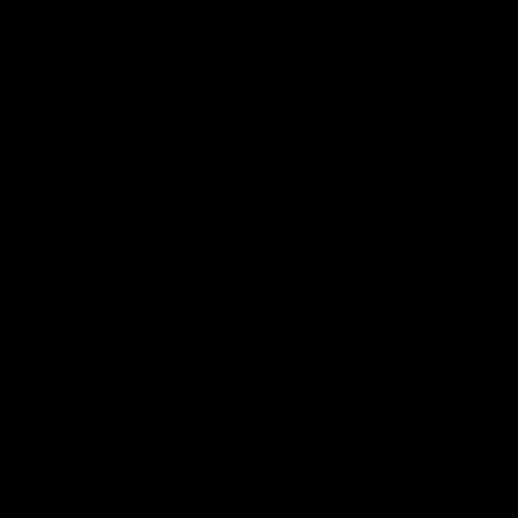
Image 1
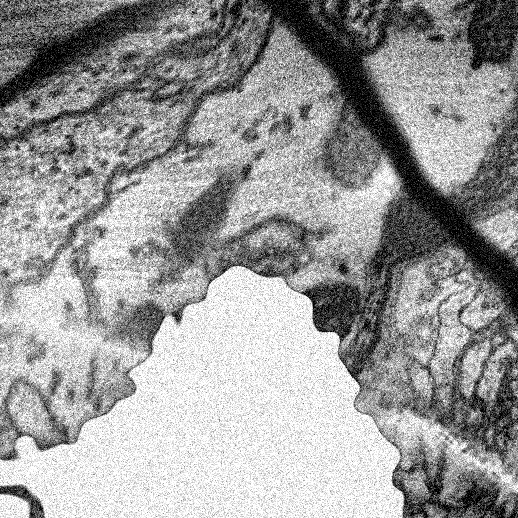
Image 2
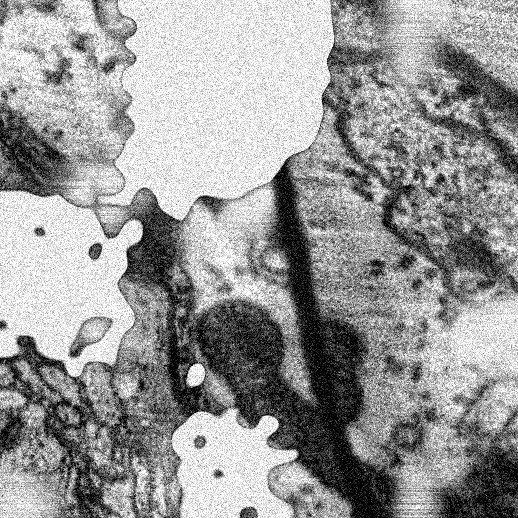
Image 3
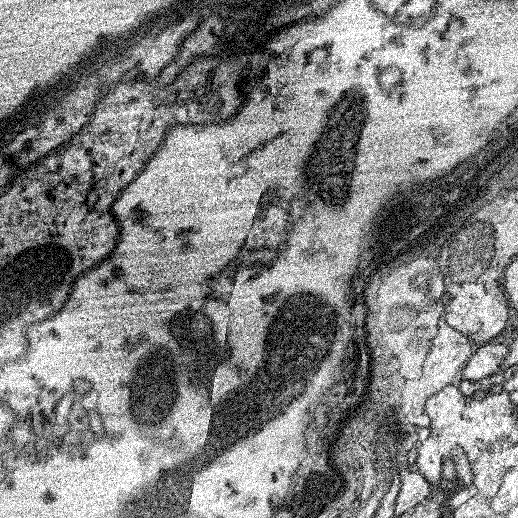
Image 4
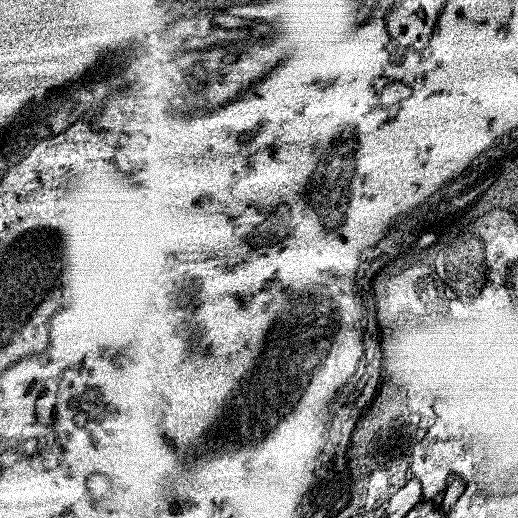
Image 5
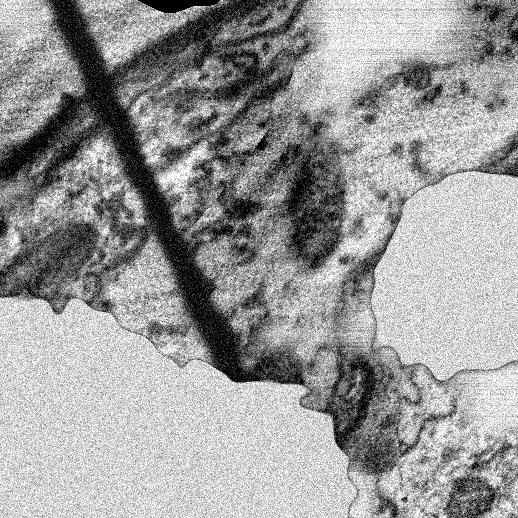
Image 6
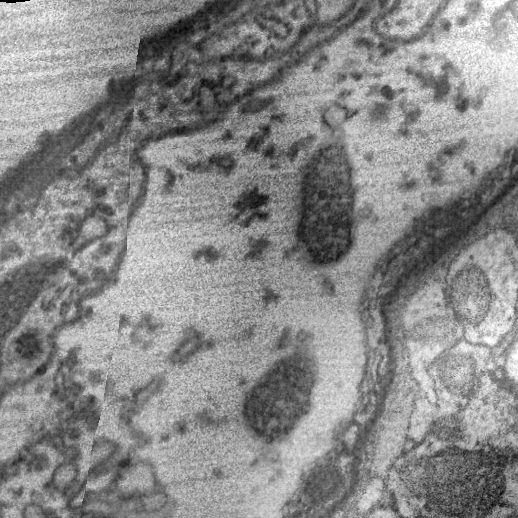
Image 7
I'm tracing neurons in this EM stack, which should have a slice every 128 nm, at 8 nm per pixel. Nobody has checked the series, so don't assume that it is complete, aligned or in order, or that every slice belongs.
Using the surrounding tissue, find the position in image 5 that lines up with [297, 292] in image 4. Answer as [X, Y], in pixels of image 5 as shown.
[298, 281]

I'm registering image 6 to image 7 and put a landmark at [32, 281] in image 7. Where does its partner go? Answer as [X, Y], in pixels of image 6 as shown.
[55, 263]

